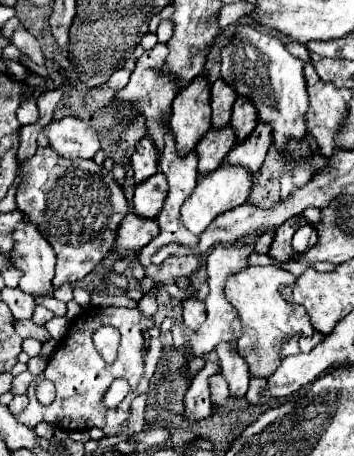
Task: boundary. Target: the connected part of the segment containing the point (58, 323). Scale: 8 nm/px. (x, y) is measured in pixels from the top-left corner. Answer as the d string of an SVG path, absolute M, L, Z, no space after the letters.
M56 317L46 323L46 329L54 339L62 339L62 335L66 335L66 331L68 331L68 325L70 325L68 317Z

